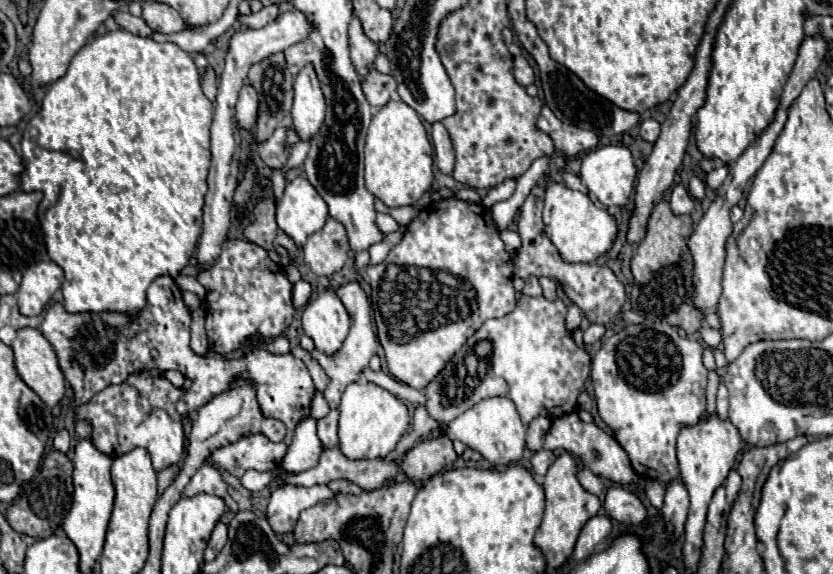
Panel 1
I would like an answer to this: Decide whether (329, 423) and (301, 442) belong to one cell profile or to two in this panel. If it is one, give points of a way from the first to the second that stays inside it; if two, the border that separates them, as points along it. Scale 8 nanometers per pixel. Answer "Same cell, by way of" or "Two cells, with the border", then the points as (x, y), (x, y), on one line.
Two cells, with the border (317, 420), (317, 434), (325, 450)

